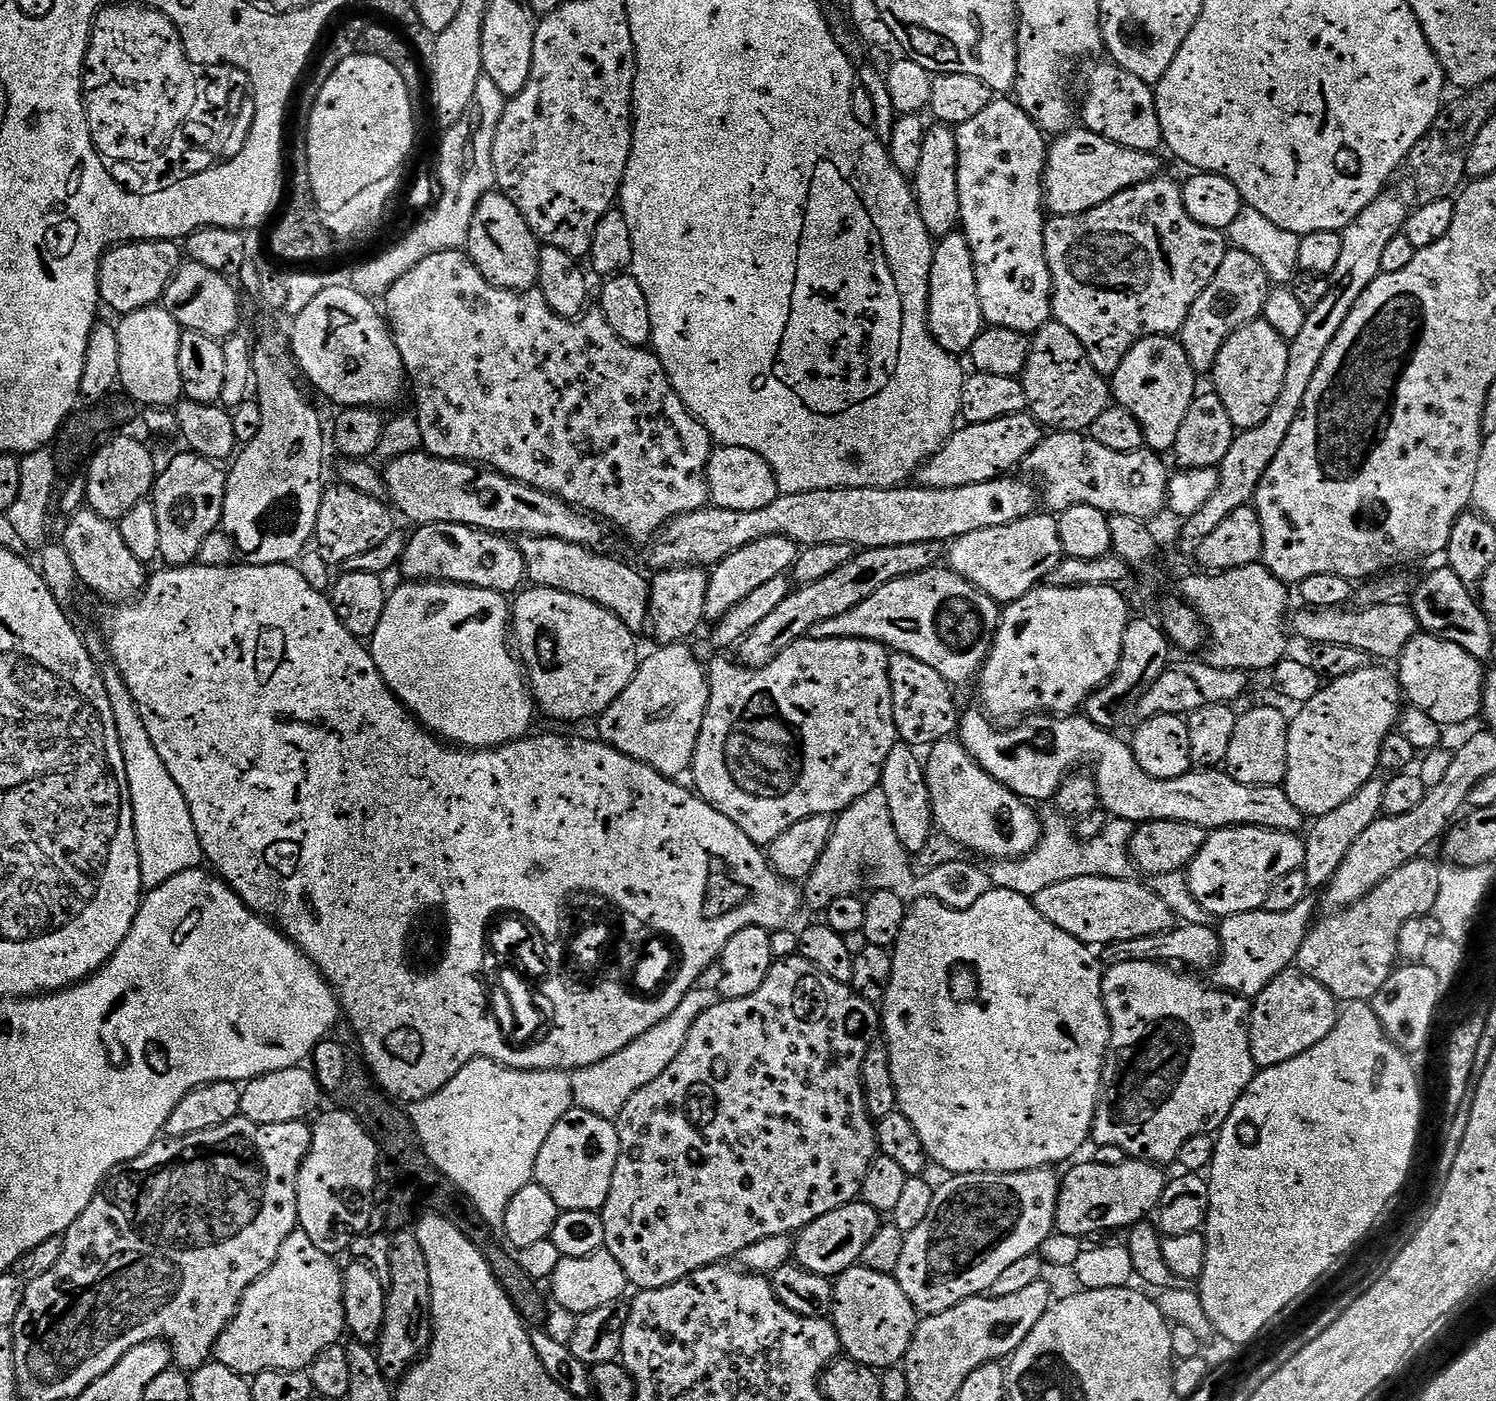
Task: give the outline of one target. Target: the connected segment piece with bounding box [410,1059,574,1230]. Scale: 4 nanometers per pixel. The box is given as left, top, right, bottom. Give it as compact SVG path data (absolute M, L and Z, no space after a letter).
M471 1060L442 1090L430 1094L424 1100L411 1105L412 1124L435 1168L463 1194L482 1214L484 1221L494 1230L503 1229L506 1206L510 1198L522 1190L522 1186L533 1183L538 1162L538 1150L542 1142L550 1138L550 1130L573 1108L572 1078L567 1072L554 1070L518 1070L507 1068L497 1060Z

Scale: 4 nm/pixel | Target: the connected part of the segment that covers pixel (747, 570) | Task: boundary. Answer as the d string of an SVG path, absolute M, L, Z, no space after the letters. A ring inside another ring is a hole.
M767 536L753 544L742 546L742 550L734 550L721 564L711 569L708 589L706 590L705 621L715 622L722 619L729 610L738 606L742 598L754 594L758 586L770 582L770 578L785 575L796 563L798 545L795 540L785 536Z

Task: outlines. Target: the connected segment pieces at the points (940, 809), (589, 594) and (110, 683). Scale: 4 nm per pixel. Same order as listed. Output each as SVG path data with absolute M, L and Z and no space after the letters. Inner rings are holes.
M949 738L947 740L940 740L938 743L931 745L930 751L932 752L929 756L926 756L926 763L924 764L924 773L928 779L928 789L930 790L930 802L932 803L932 819L935 827L939 829L943 835L953 840L954 843L958 844L961 849L966 850L969 848L972 852L981 852L984 856L992 856L993 861L998 860L1019 860L1022 856L1028 856L1031 854L1040 841L1042 835L1042 820L1041 817L1036 817L1036 812L1031 803L1026 800L1020 799L1020 797L1013 794L1009 788L1002 786L1002 782L998 782L993 776L988 774L986 770L982 768L980 764L976 762L976 759L964 749L963 744L960 743L959 739Z
M523 536L517 541L531 585L562 590L586 598L614 613L631 632L641 633L649 623L649 579L632 567L600 552L552 536Z
M105 664L102 675L106 694L110 698L110 710L114 710L114 726L118 730L118 742L122 746L122 758L126 766L140 873L144 888L151 890L191 868L201 867L205 863L204 851L198 838L198 830L194 830L190 806L186 806L186 798L182 790L178 790L178 782L170 778L166 762L162 762L158 750L154 750L154 742L150 742L150 734L146 734L146 726L142 726L142 718L122 674L115 664Z

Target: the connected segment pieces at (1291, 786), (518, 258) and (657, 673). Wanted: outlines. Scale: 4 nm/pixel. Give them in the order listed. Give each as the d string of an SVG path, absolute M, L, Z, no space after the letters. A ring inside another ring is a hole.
M1369 666L1344 677L1329 679L1314 695L1299 705L1300 713L1288 725L1288 773L1283 790L1308 818L1319 818L1338 810L1380 768L1380 751L1388 735L1399 725L1402 713L1402 689L1395 671L1388 666Z
M499 190L487 192L482 198L482 202L478 202L478 208L474 210L474 219L470 222L470 238L468 239L466 251L468 257L472 259L473 266L491 284L499 288L509 288L515 292L527 292L535 289L539 278L539 254L541 247L540 241L537 240L535 234L530 230L526 218L522 218L518 206L514 206L514 202L510 202L510 198L506 198L503 192Z
M681 642L679 644L665 644L657 647L657 652L652 652L648 657L639 661L634 678L630 682L630 686L626 686L626 690L622 690L622 694L611 706L603 712L598 718L598 725L600 724L600 732L598 732L599 739L603 740L605 744L609 744L611 748L618 749L622 754L626 754L630 758L634 758L638 762L642 762L646 766L650 766L654 770L658 770L662 775L669 778L680 778L680 775L687 773L692 766L692 759L696 753L696 747L698 746L698 734L702 730L702 718L706 714L708 709L708 673L705 665L700 665L700 660L694 653L688 649L687 643Z

